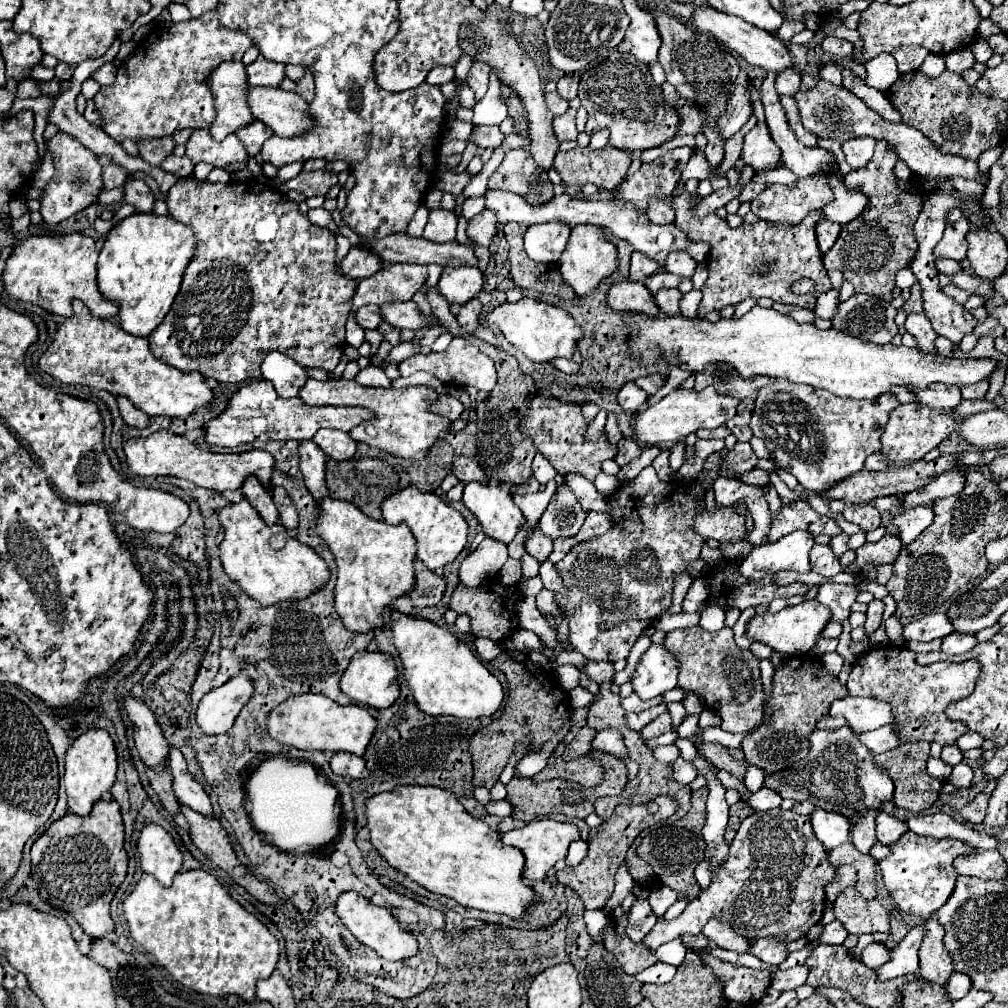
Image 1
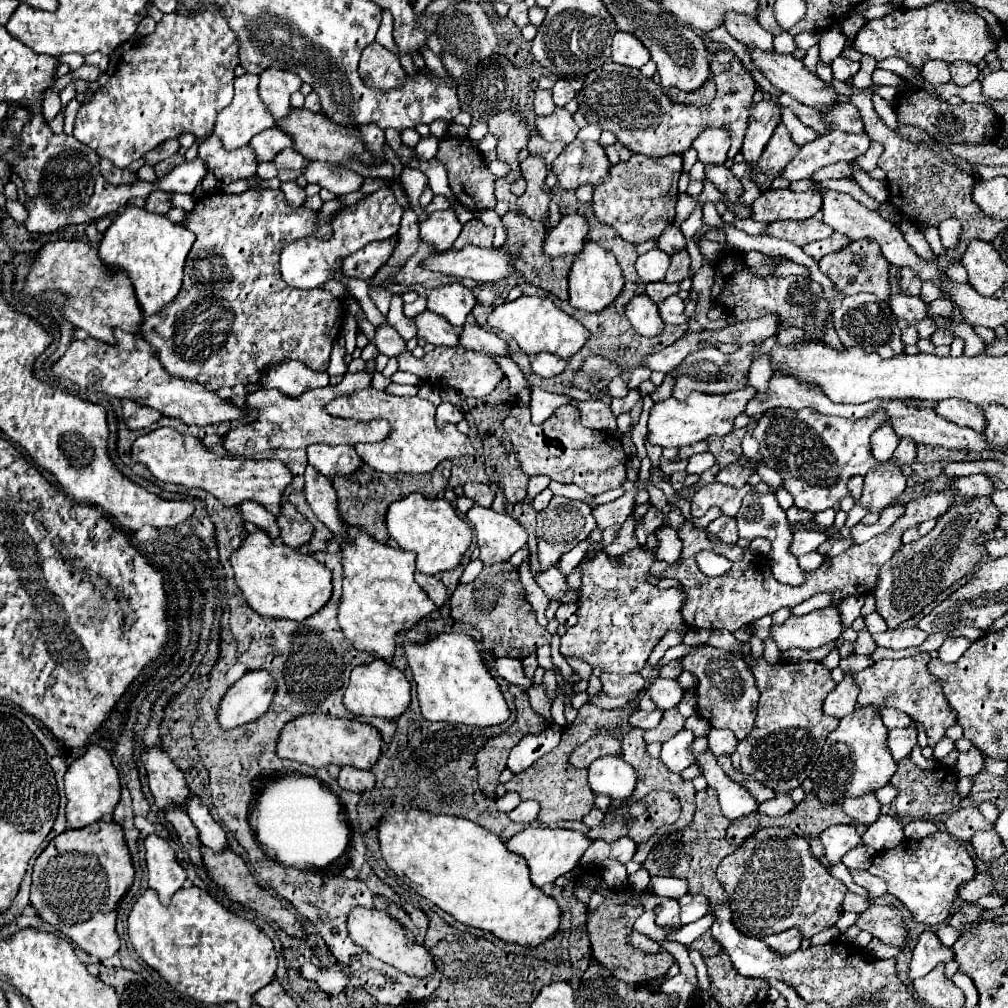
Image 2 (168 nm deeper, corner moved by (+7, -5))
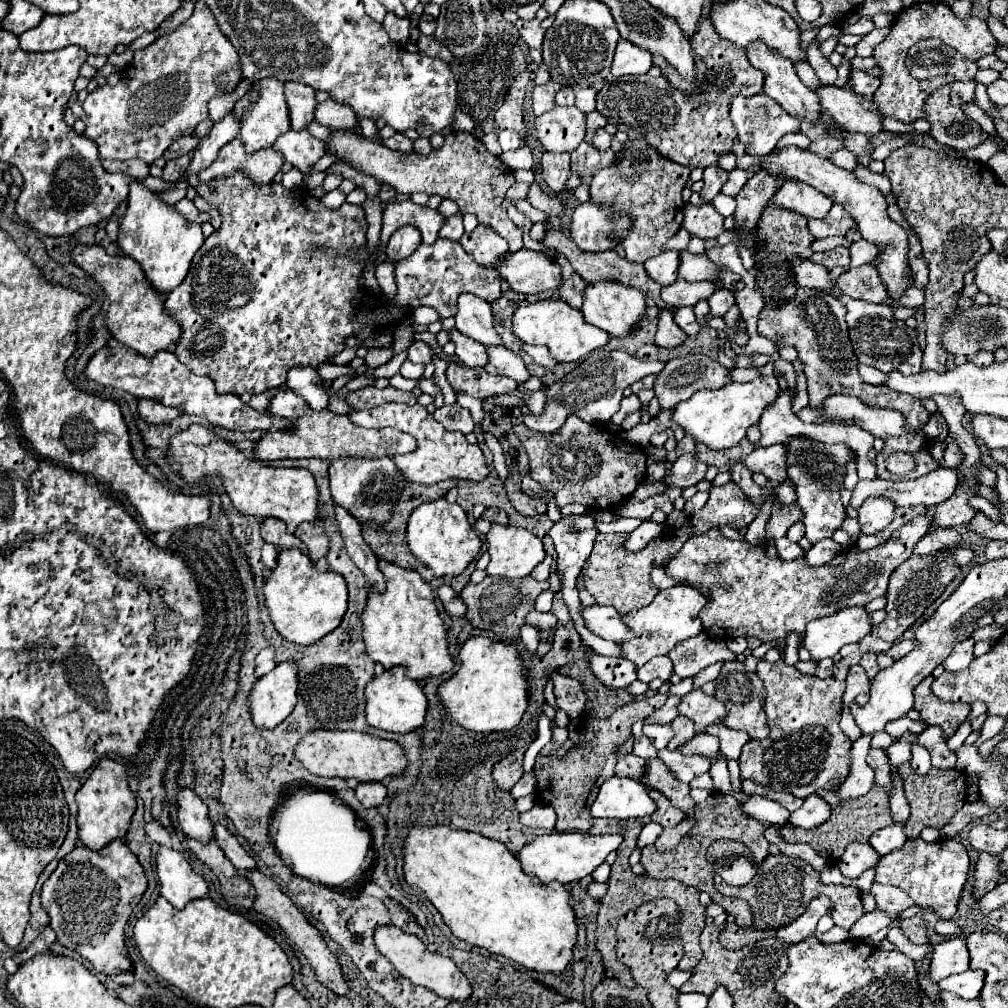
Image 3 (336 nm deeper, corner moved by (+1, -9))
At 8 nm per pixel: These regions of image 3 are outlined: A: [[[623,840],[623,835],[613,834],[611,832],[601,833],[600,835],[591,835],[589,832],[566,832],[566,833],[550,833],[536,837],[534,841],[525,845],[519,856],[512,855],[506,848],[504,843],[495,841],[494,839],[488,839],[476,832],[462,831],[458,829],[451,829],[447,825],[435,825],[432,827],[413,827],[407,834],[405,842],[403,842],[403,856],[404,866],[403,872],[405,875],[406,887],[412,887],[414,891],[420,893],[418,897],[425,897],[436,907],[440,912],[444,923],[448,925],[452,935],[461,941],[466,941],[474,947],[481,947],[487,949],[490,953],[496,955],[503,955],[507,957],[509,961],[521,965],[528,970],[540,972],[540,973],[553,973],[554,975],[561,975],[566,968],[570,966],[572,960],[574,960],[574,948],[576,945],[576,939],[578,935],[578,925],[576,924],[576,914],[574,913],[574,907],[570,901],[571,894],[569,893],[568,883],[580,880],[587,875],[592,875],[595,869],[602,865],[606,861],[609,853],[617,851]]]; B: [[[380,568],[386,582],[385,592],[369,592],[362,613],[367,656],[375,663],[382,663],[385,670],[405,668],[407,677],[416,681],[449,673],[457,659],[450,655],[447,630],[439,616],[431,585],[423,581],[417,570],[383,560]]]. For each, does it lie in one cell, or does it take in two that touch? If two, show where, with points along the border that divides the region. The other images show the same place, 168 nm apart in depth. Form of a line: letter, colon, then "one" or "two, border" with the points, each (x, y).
A: two, border (517, 856), (521, 867), (542, 883), (557, 881), (566, 885)
B: one

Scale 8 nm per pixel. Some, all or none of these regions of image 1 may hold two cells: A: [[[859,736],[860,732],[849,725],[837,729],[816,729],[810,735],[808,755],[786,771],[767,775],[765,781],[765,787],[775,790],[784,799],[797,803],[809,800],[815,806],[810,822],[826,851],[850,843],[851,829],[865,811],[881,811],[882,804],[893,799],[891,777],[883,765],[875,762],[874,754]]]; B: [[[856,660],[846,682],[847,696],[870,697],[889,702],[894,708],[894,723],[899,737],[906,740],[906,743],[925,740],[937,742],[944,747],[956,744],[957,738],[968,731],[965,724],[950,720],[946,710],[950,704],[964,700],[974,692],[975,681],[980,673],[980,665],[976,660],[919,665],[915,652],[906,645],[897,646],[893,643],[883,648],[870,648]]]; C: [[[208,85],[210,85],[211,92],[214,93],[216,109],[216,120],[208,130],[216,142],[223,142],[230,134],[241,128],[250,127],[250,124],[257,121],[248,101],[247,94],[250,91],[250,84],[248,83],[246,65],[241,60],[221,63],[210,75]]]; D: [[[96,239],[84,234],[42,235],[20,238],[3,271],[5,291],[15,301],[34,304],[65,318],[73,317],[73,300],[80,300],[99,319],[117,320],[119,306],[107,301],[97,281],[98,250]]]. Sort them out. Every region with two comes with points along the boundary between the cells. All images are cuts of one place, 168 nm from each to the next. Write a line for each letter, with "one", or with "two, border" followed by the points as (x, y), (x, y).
A: two, border (816, 809), (821, 808), (842, 813), (852, 825)
B: one
C: one
D: one

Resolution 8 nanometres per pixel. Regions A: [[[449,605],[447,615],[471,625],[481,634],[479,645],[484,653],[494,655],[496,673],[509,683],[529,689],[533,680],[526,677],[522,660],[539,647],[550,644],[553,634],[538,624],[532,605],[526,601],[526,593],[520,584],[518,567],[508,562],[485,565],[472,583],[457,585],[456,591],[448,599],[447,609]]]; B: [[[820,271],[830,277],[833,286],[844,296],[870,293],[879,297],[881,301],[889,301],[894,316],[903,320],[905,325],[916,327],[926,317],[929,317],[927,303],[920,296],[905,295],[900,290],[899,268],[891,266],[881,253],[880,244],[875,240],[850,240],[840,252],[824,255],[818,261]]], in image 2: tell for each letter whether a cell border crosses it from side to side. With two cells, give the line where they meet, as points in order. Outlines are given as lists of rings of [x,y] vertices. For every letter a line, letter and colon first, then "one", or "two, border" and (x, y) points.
A: two, border (495, 658), (509, 656), (518, 657), (521, 660)
B: two, border (891, 266), (888, 273), (889, 300)

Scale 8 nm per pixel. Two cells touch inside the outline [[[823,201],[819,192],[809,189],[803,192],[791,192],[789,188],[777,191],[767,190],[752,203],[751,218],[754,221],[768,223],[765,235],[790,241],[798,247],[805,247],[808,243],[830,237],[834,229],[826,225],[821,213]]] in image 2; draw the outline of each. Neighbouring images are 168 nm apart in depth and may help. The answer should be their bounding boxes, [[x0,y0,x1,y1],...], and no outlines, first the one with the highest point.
[[751,188,822,224],[765,212,834,247]]

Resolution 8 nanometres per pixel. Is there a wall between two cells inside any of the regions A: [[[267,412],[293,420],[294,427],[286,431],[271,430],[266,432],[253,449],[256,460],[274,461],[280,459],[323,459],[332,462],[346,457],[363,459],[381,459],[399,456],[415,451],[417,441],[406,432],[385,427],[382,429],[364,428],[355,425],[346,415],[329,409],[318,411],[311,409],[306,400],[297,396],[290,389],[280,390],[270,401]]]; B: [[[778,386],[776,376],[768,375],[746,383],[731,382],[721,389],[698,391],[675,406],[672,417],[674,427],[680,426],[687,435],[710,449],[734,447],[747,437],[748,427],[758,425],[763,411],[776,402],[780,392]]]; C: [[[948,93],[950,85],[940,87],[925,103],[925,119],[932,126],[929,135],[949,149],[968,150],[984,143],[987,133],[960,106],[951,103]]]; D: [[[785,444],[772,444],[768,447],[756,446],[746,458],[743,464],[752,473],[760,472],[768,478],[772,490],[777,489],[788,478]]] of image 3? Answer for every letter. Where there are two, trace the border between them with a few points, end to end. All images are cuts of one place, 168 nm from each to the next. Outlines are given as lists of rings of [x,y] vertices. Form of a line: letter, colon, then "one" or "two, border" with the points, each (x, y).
A: one
B: one
C: one
D: one

